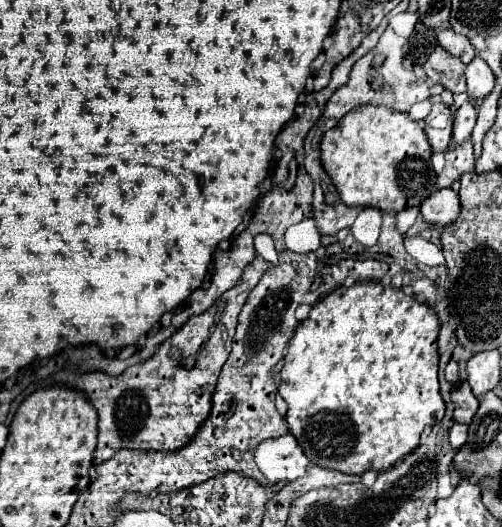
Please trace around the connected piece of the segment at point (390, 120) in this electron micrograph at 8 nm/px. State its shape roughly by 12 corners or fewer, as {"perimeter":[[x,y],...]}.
{"perimeter":[[357,107],[321,141],[341,201],[399,213],[437,177],[423,127]]}

